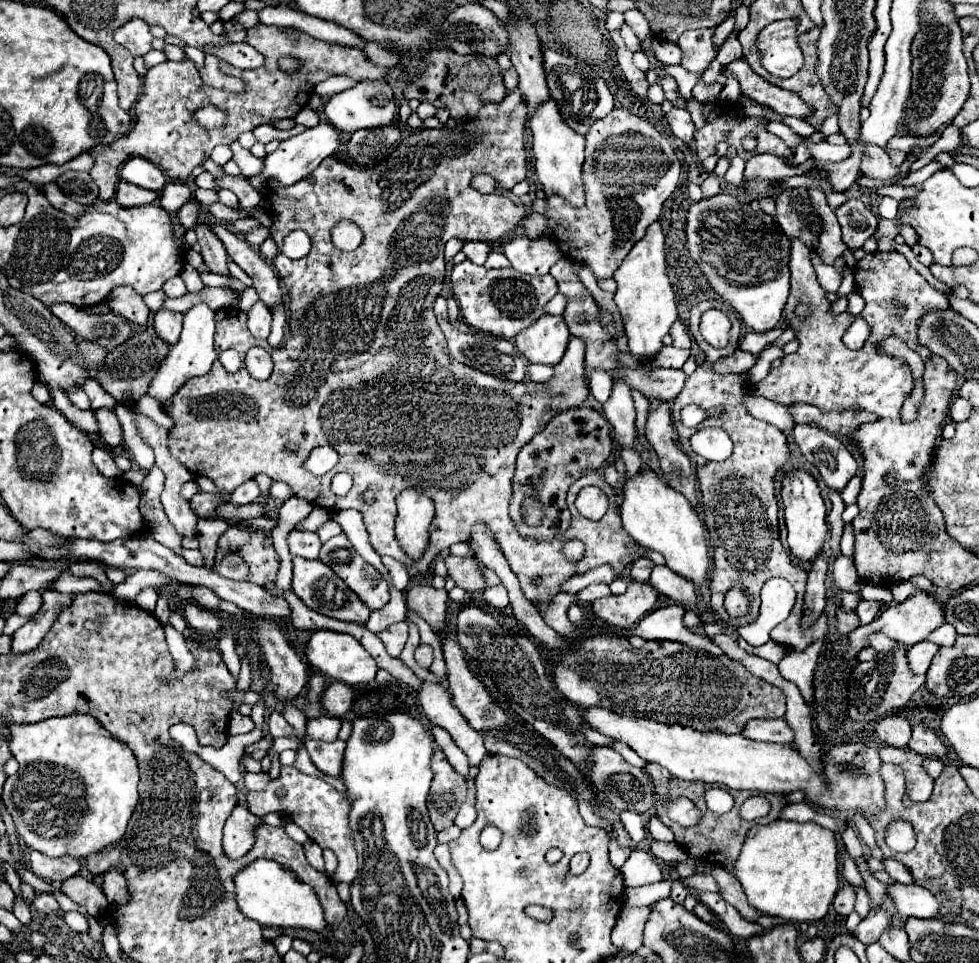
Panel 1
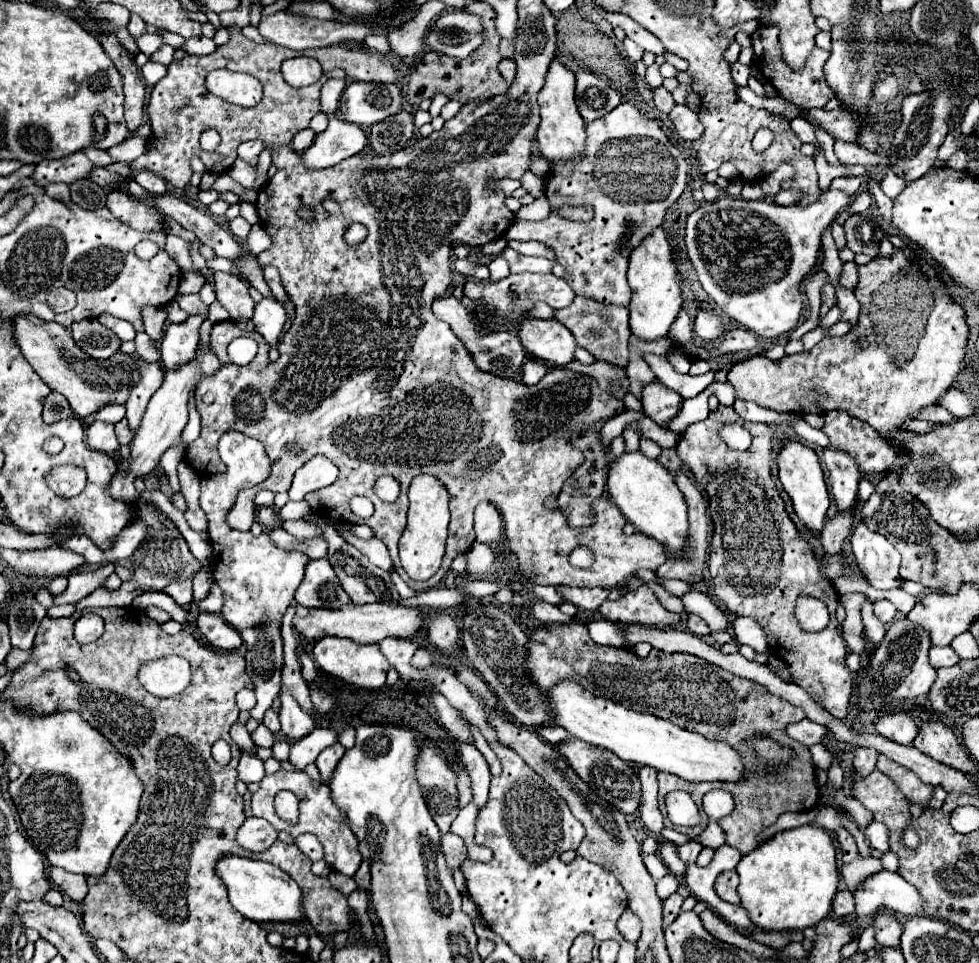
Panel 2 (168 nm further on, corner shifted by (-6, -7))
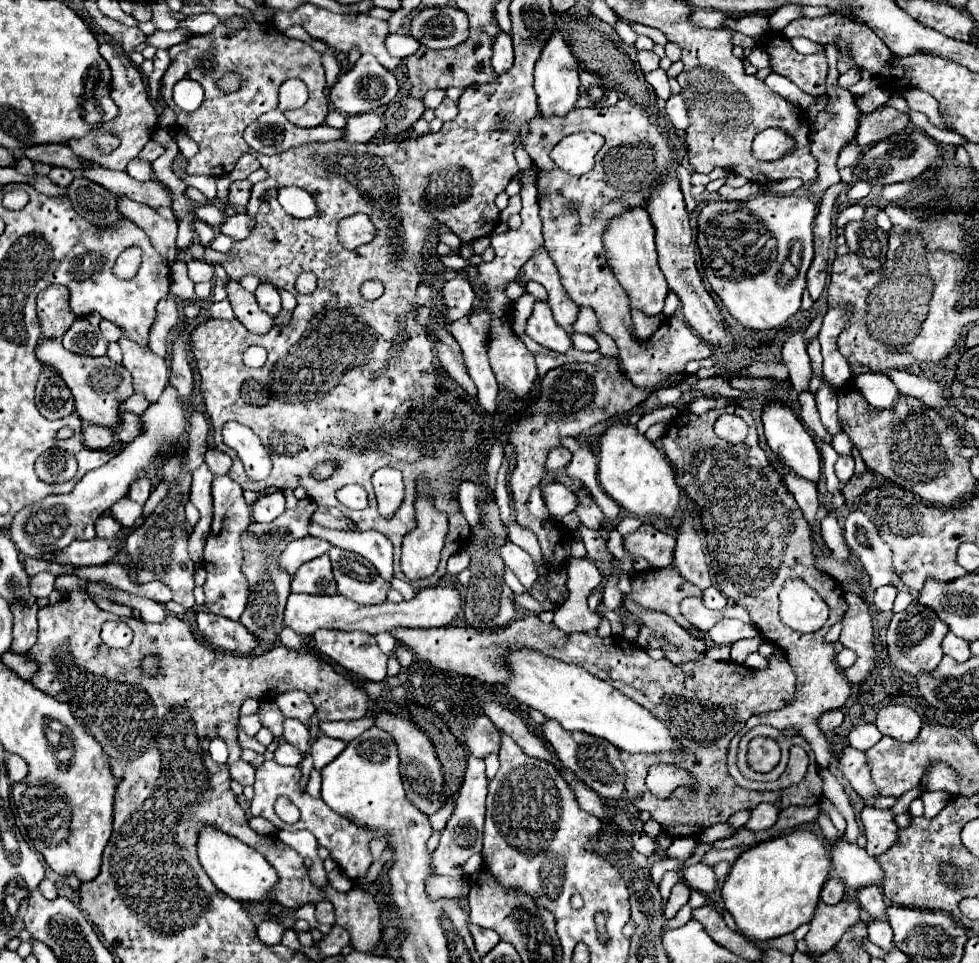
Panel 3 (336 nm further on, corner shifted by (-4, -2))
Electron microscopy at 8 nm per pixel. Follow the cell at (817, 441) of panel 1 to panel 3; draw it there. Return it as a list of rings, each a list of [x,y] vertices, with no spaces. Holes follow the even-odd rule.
[[[839,456],[839,460],[835,462],[835,474],[843,484],[847,484],[849,478],[853,476],[853,458],[851,456]]]

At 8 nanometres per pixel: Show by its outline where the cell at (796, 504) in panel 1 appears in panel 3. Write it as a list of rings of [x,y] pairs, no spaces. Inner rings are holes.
[[[783,404],[765,406],[765,410],[763,410],[763,428],[765,428],[767,444],[773,450],[773,454],[777,456],[777,460],[787,470],[795,472],[799,478],[805,478],[805,480],[817,484],[819,476],[821,476],[821,456],[819,456],[819,450],[817,450],[813,438],[809,436],[809,432],[805,430],[805,426],[791,412],[791,408],[787,408]]]

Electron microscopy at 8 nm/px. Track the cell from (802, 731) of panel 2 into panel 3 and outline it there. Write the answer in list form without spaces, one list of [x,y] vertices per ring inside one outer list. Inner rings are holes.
[[[831,710],[831,712],[825,712],[825,714],[819,716],[817,726],[819,726],[821,732],[831,732],[831,730],[835,730],[841,722],[843,722],[843,712],[841,712],[841,710]]]

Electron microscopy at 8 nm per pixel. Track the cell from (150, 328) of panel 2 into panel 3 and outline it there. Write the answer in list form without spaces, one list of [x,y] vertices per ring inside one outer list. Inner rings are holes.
[[[165,296],[157,304],[157,314],[155,314],[155,320],[151,326],[151,334],[149,334],[149,348],[165,360],[169,358],[167,342],[169,342],[169,334],[171,334],[173,326],[177,324],[177,318],[179,318],[179,310],[177,310],[173,298]]]

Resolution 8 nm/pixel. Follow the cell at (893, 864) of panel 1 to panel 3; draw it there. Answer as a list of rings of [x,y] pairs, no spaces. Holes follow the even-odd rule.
[[[863,808],[861,810],[861,822],[865,826],[867,836],[867,854],[877,858],[881,852],[885,852],[889,846],[897,840],[897,824],[893,820],[891,810],[879,810],[879,808]]]

